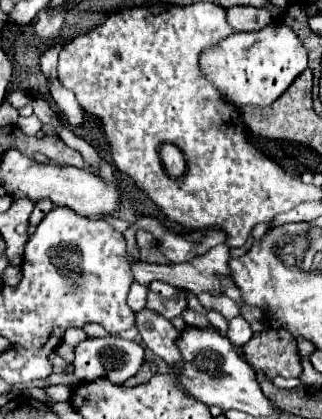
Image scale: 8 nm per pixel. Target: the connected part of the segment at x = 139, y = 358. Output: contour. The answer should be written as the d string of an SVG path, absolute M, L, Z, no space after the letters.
M88 338L82 344L76 346L76 356L74 356L74 370L72 372L56 372L52 374L46 382L34 382L30 386L46 386L46 384L64 384L64 386L74 386L78 382L92 382L94 378L108 378L114 384L124 384L128 378L138 374L138 370L144 364L144 348L140 342L134 340L124 340L124 338Z

